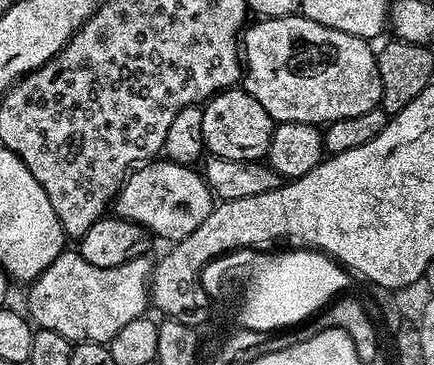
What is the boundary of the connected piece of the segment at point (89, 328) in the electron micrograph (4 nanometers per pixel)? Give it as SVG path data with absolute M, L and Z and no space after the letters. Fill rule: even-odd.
M65 250L37 279L30 281L26 311L38 327L57 330L66 340L107 344L121 326L127 326L148 311L153 264L147 259L141 255L124 264L102 268L85 262L78 251Z

